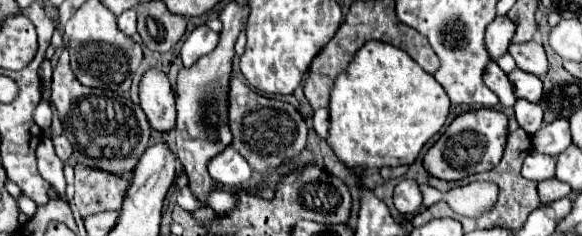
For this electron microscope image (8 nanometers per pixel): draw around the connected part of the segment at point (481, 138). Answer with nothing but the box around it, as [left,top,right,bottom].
[423,109,507,181]

